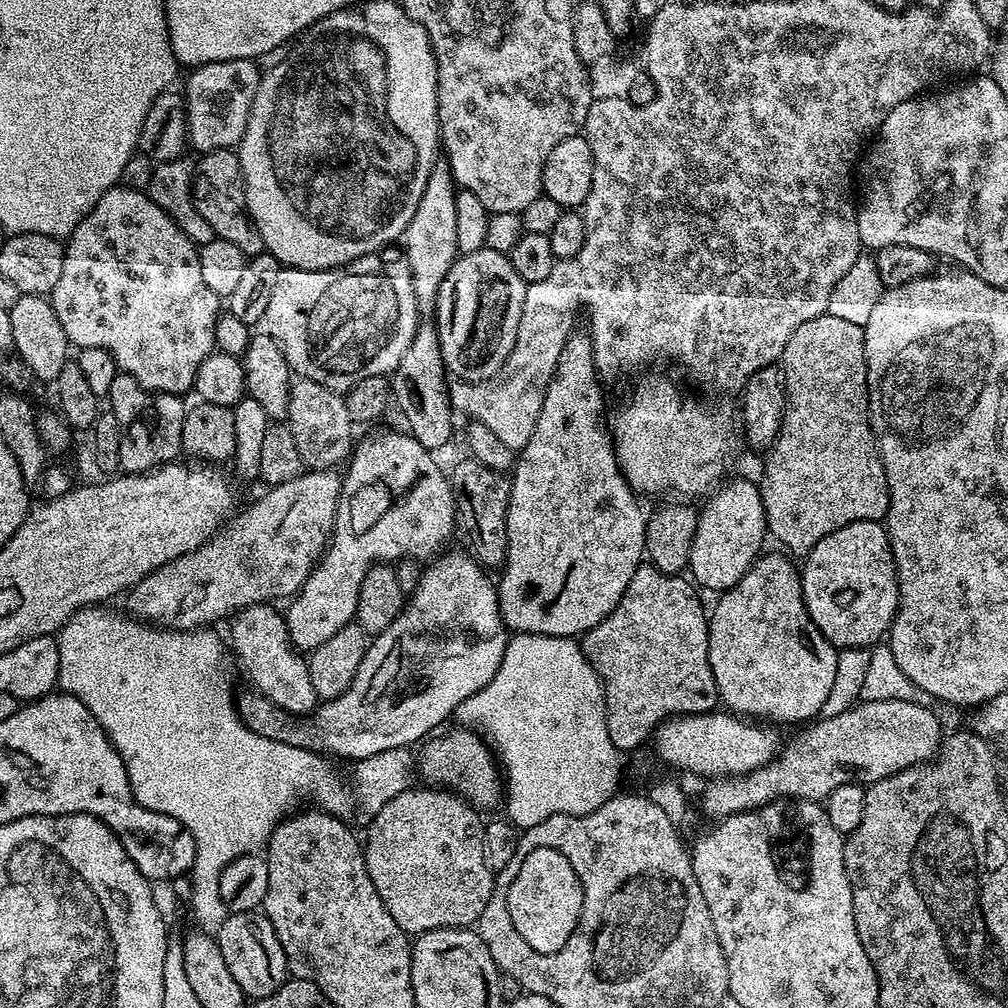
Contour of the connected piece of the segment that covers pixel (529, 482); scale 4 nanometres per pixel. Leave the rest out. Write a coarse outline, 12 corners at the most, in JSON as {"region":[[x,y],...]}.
{"region":[[568,337],[519,449],[497,592],[573,638],[646,556],[592,337]]}

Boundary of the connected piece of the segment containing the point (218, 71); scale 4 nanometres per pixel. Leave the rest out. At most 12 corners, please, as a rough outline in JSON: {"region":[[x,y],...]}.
{"region":[[256,60],[200,64],[182,87],[188,143],[203,154],[246,134]]}

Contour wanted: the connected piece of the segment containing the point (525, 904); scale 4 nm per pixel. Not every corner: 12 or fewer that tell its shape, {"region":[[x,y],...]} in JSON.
{"region":[[532,850],[507,890],[510,920],[560,953],[584,905],[561,851]]}

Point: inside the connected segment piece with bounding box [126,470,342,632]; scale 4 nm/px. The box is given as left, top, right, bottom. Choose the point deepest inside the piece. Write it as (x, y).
(268, 552)

